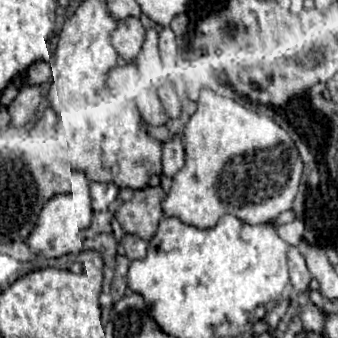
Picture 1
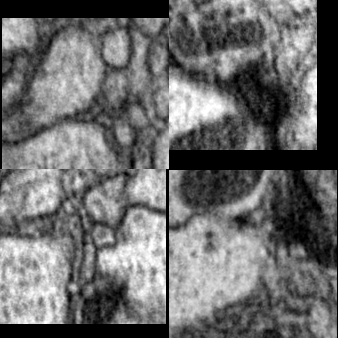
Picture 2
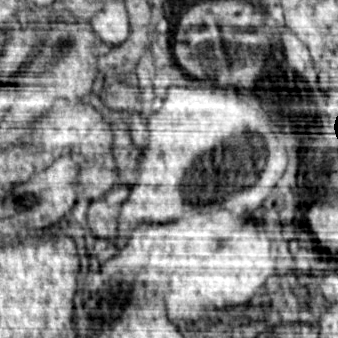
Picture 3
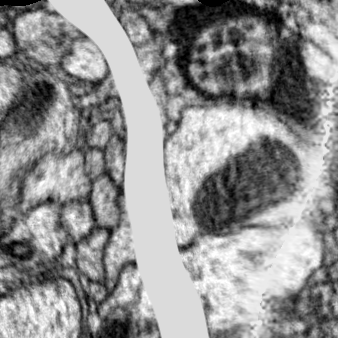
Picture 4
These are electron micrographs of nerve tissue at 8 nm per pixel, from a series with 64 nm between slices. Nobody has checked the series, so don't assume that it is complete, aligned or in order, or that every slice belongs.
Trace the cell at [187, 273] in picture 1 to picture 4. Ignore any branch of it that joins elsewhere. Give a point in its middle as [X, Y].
[235, 277]

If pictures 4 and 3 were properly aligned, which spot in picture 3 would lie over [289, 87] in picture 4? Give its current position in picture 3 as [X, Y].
[272, 77]

